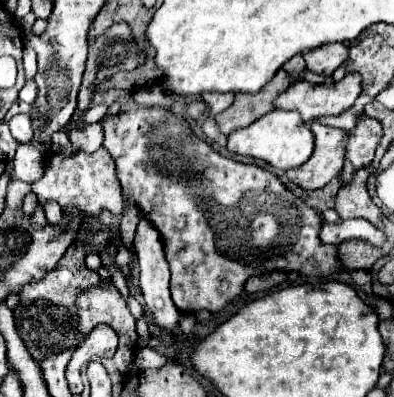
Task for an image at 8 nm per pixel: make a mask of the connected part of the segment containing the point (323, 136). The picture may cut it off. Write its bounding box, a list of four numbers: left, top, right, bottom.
[286,122,348,190]

